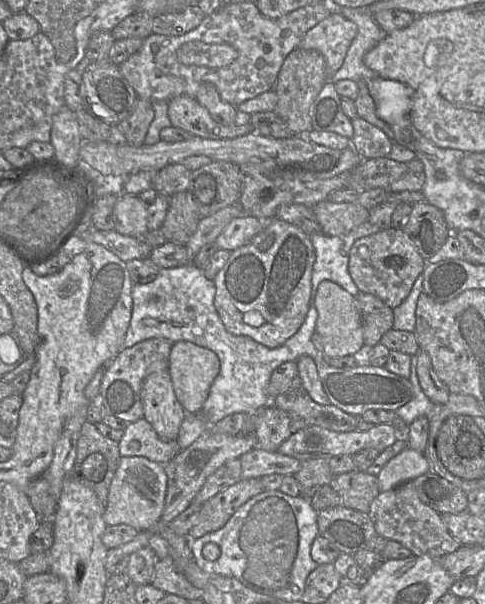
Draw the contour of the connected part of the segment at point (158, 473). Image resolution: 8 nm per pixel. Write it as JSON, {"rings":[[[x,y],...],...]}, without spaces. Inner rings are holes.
{"rings":[[[143,456],[121,457],[110,484],[108,499],[104,510],[107,526],[127,524],[141,531],[156,532],[162,536],[175,551],[176,567],[184,567],[194,561],[189,547],[189,537],[177,535],[167,524],[161,521],[167,490],[167,475],[164,464],[150,461]]]}

